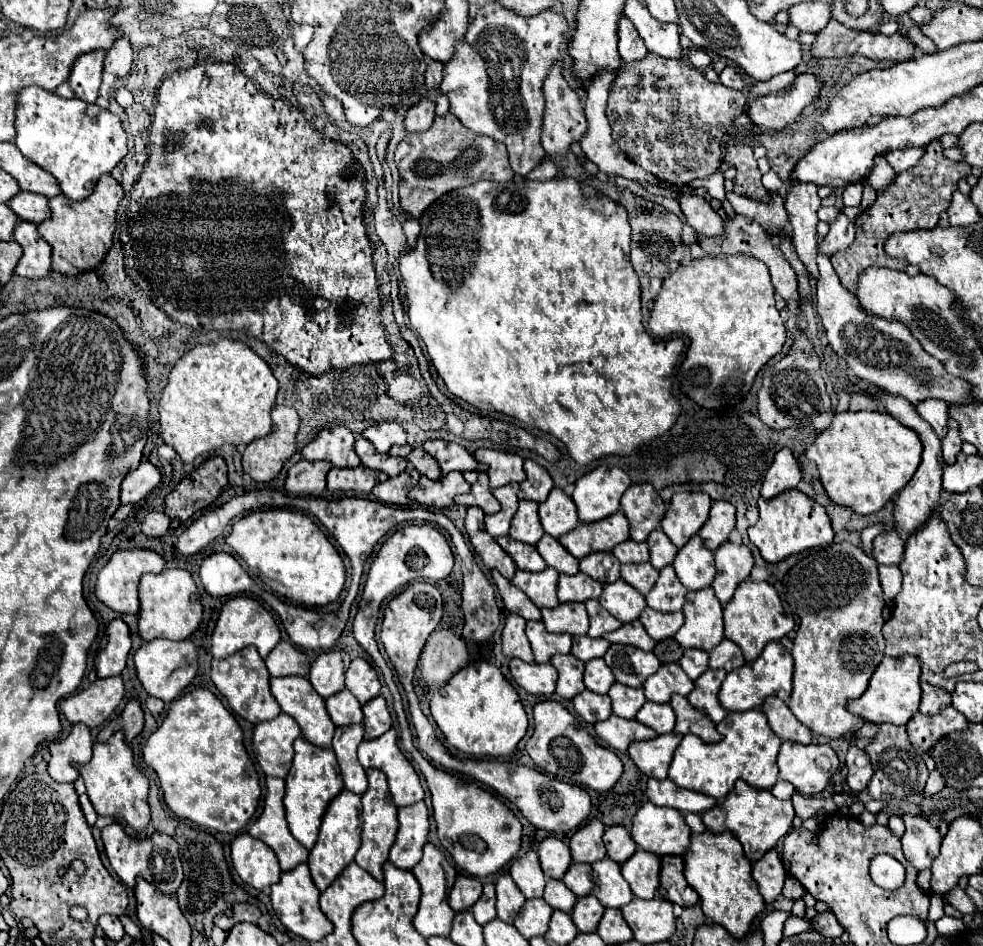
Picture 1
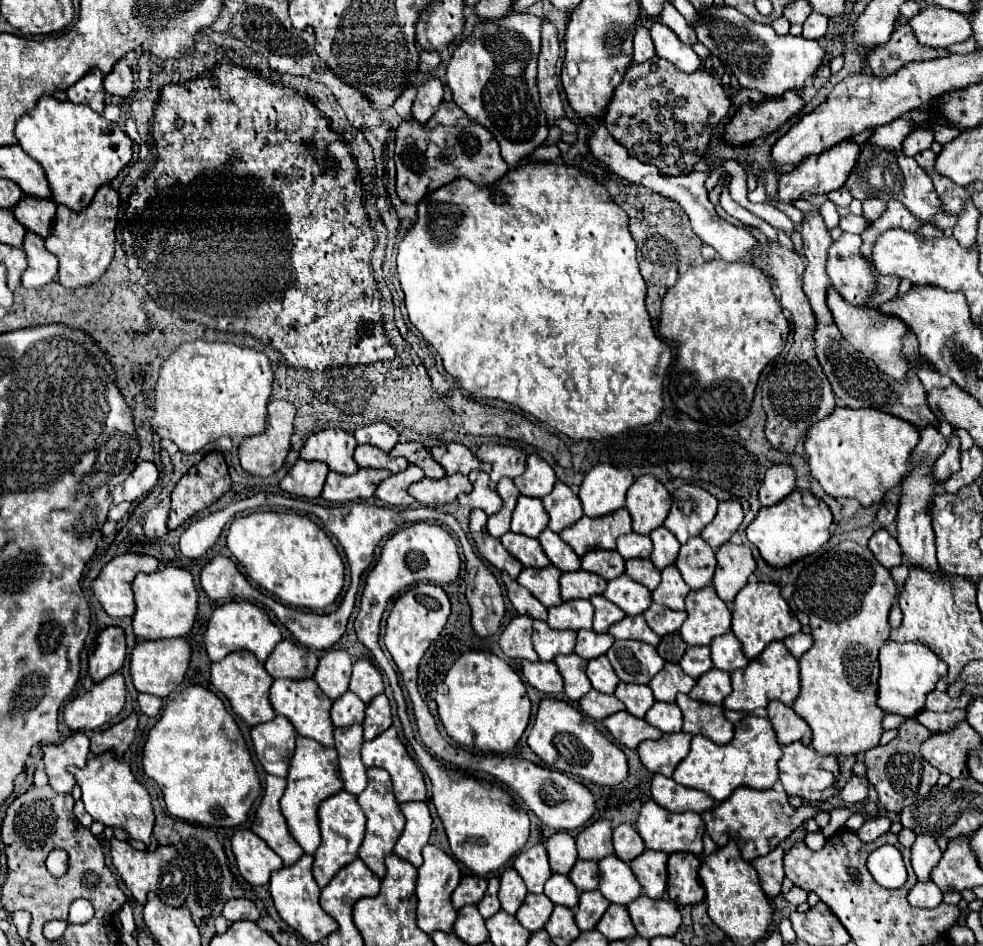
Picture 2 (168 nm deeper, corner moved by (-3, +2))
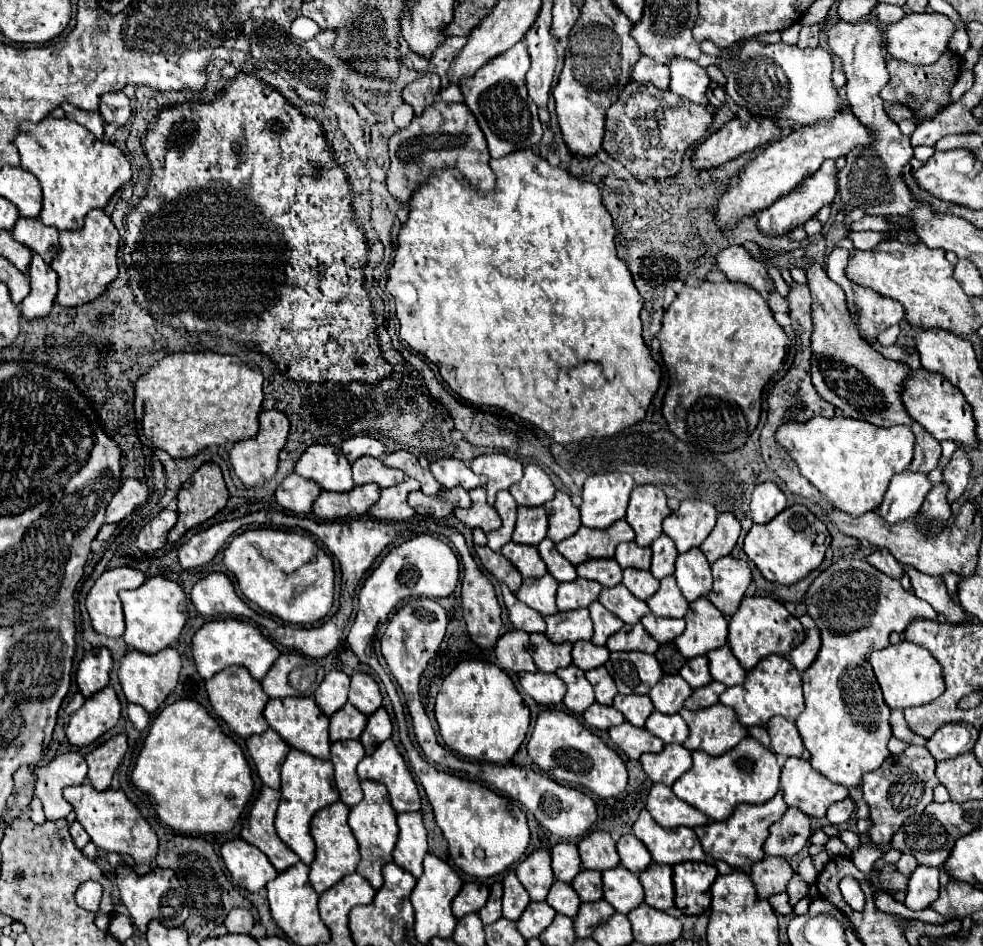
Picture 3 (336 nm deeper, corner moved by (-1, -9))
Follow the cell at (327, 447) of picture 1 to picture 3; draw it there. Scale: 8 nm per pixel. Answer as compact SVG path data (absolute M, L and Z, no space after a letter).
M313 444L295 464L295 472L307 480L317 482L329 492L349 492L355 488L351 478L351 464L339 448L329 444Z

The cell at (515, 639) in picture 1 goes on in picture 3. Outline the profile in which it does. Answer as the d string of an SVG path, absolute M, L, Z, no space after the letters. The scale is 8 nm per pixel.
M511 630L499 636L495 646L499 666L507 672L537 672L537 666L527 646L529 646L529 634L523 630Z

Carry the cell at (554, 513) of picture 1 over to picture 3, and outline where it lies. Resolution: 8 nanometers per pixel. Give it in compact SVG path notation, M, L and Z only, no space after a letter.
M557 492L553 500L545 502L545 508L549 512L549 530L547 536L557 544L569 536L573 536L579 526L579 508L573 506L569 494L565 492Z

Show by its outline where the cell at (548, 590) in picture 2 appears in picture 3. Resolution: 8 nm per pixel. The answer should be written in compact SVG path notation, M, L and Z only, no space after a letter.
M545 574L541 578L523 578L523 584L517 592L517 598L543 616L557 614L559 612L555 606L557 586L559 586L559 582L551 574Z

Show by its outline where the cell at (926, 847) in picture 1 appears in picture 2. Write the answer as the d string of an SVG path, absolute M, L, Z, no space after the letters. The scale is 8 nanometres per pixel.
M917 835L913 847L911 847L911 863L913 871L919 881L927 881L931 875L931 869L939 863L943 851L937 845L937 839L933 835Z

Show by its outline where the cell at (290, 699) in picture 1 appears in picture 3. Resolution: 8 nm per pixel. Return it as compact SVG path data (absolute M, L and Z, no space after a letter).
M273 698L265 706L265 720L291 746L321 760L329 760L329 718L319 710L313 698Z

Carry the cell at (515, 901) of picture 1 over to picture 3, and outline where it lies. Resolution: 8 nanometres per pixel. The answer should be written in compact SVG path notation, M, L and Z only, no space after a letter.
M507 872L505 880L503 880L503 916L509 920L517 920L523 910L529 904L529 894L525 890L525 886L519 882L519 878L515 876L515 872Z

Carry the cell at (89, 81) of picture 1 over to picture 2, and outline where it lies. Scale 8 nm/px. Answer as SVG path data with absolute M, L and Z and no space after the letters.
M91 69L75 85L71 85L67 89L67 97L69 97L71 103L83 103L83 105L89 105L93 111L103 113L105 89L103 89L103 73L101 73L101 69Z

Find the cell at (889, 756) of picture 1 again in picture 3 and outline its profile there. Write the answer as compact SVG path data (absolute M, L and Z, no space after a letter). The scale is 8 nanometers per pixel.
M909 746L903 754L889 756L875 772L865 774L861 790L869 806L869 836L875 846L887 846L901 822L905 822L905 818L919 814L929 802L933 802L933 788L939 784L935 776L935 766L937 762L935 758L931 758L927 748Z

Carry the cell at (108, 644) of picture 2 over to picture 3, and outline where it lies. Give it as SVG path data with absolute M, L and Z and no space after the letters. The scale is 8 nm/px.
M93 648L85 652L83 660L77 666L77 686L79 692L89 698L109 682L109 670L113 666L113 658L107 648Z

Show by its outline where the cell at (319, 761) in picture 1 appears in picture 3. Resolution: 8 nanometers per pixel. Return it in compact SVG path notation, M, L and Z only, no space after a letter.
M291 750L281 766L281 802L275 816L275 828L279 838L301 858L303 864L311 864L315 858L315 842L309 834L309 822L313 814L339 800L333 786L333 764L329 760L317 760L301 750Z

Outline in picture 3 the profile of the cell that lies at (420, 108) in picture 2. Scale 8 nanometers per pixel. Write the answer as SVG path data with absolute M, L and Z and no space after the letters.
M423 74L415 82L407 84L401 94L403 94L403 100L413 106L415 114L423 114L423 110L435 102L435 96L439 94L439 90L441 90L439 76Z

